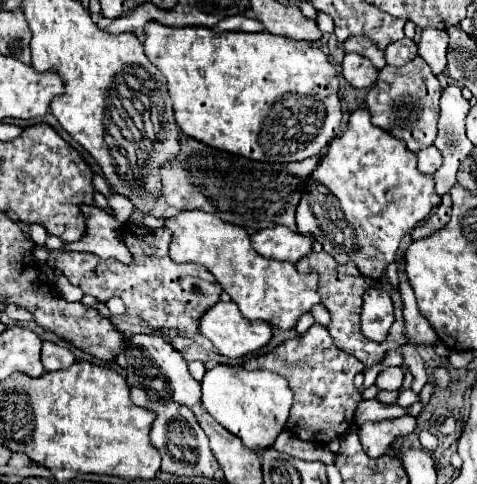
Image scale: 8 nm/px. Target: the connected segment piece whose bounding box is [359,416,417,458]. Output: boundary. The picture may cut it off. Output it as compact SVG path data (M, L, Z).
M413 416L364 423L359 428L359 438L361 438L365 454L371 458L383 456L389 444L395 440L395 436L407 436L415 430L415 426L417 422Z

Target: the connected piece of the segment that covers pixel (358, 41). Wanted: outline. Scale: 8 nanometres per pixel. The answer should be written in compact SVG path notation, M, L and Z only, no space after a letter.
M351 36L349 40L345 40L345 42L343 42L343 52L347 52L347 54L349 54L349 52L355 52L355 54L367 56L367 58L373 62L373 66L377 66L379 70L385 66L383 52L377 50L377 48L371 44L371 40L365 38L365 36Z

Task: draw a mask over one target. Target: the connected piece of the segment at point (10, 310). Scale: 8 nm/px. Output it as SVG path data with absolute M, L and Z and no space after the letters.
M9 304L9 306L5 308L5 312L7 312L7 316L9 316L11 320L15 320L15 322L29 322L29 320L33 320L33 314L31 314L29 310L17 306L17 304Z

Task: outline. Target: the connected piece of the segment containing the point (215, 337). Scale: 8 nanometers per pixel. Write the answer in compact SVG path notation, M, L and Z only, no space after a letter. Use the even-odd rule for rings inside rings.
M217 302L213 308L209 308L209 312L205 312L199 326L201 326L201 334L213 342L215 350L223 356L229 356L229 358L243 358L251 352L257 352L263 346L267 346L273 338L271 324L245 320L245 316L239 314L237 304L233 304L233 302Z

